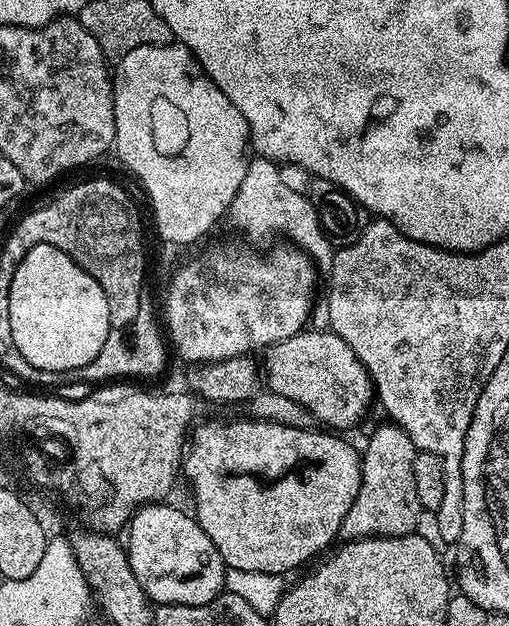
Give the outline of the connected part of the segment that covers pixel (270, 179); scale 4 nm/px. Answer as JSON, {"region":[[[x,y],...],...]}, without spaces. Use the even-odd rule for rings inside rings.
{"region":[[[253,156],[242,178],[242,187],[238,187],[238,195],[232,200],[230,218],[250,240],[268,241],[271,237],[280,237],[276,239],[283,239],[307,253],[321,270],[331,270],[334,246],[320,226],[315,204],[307,201],[309,198],[305,194],[284,184],[279,175],[280,168],[275,161]]]}

